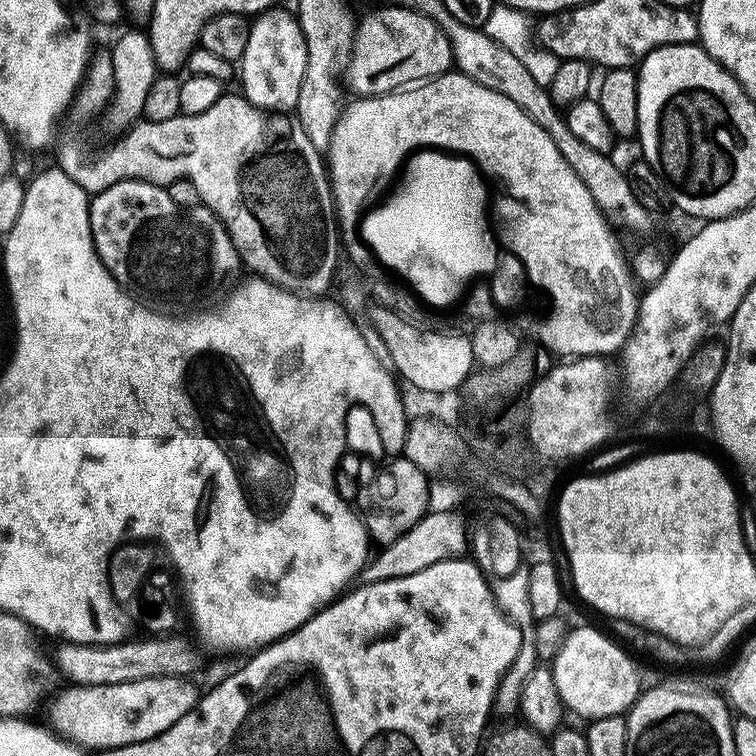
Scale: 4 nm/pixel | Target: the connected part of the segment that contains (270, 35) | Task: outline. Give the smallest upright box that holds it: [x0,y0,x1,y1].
[238,6,306,114]

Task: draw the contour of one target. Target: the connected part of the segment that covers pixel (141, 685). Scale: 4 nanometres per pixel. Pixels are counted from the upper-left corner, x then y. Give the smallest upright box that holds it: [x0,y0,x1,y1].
[51,676,199,749]

